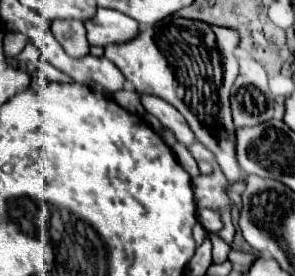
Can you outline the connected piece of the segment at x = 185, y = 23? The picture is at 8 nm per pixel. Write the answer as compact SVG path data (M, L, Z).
M170 17L128 43L108 45L106 57L122 71L136 93L156 95L174 105L188 121L196 139L208 147L230 183L242 185L242 171L234 153L234 123L230 113L230 87L238 75L234 49L238 33L222 27L208 27L202 21Z

